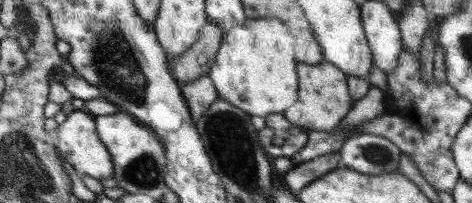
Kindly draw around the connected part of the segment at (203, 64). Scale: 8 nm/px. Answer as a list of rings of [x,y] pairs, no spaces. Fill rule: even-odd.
[[[210,21],[199,34],[199,40],[187,53],[171,58],[171,73],[175,75],[176,82],[183,86],[209,74],[223,36],[224,32],[221,28]]]

